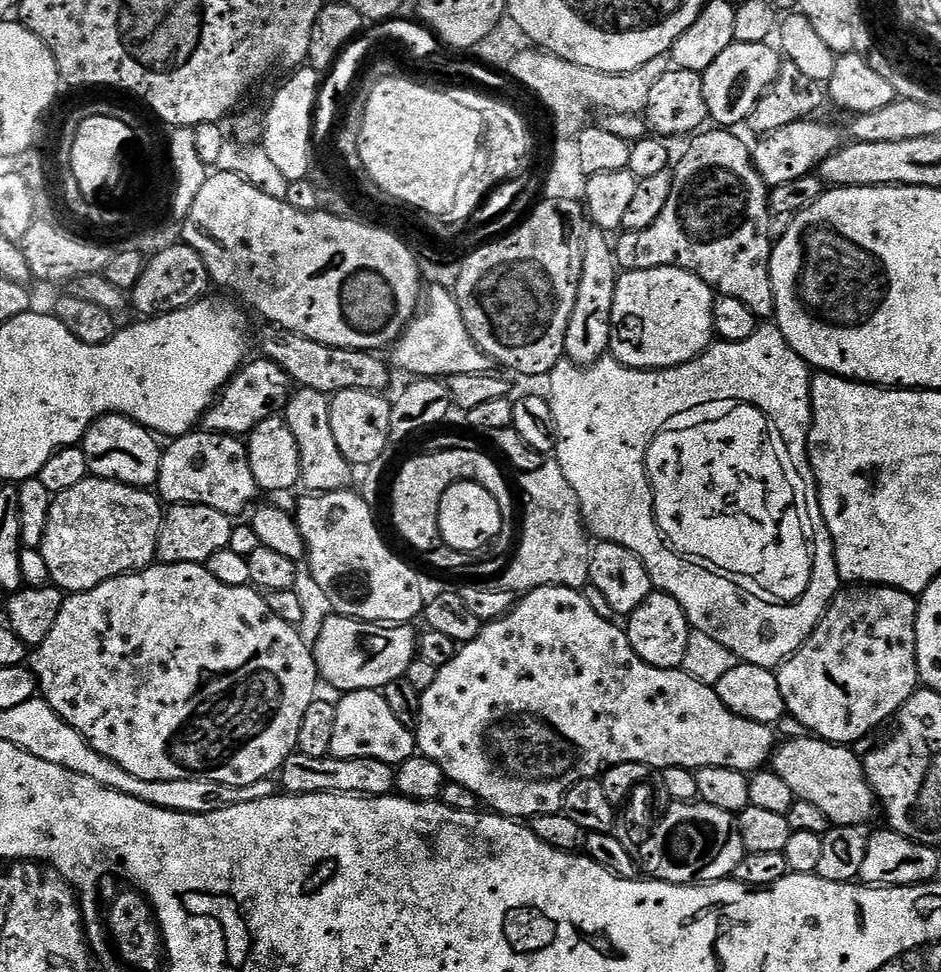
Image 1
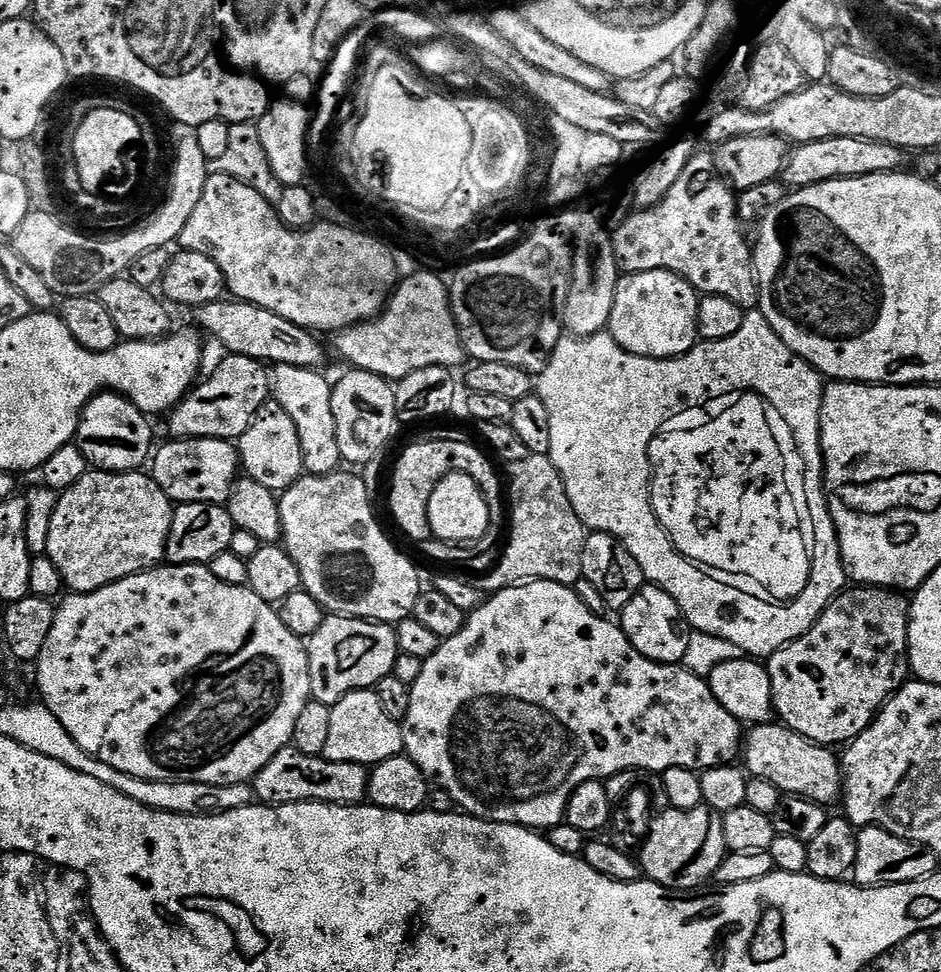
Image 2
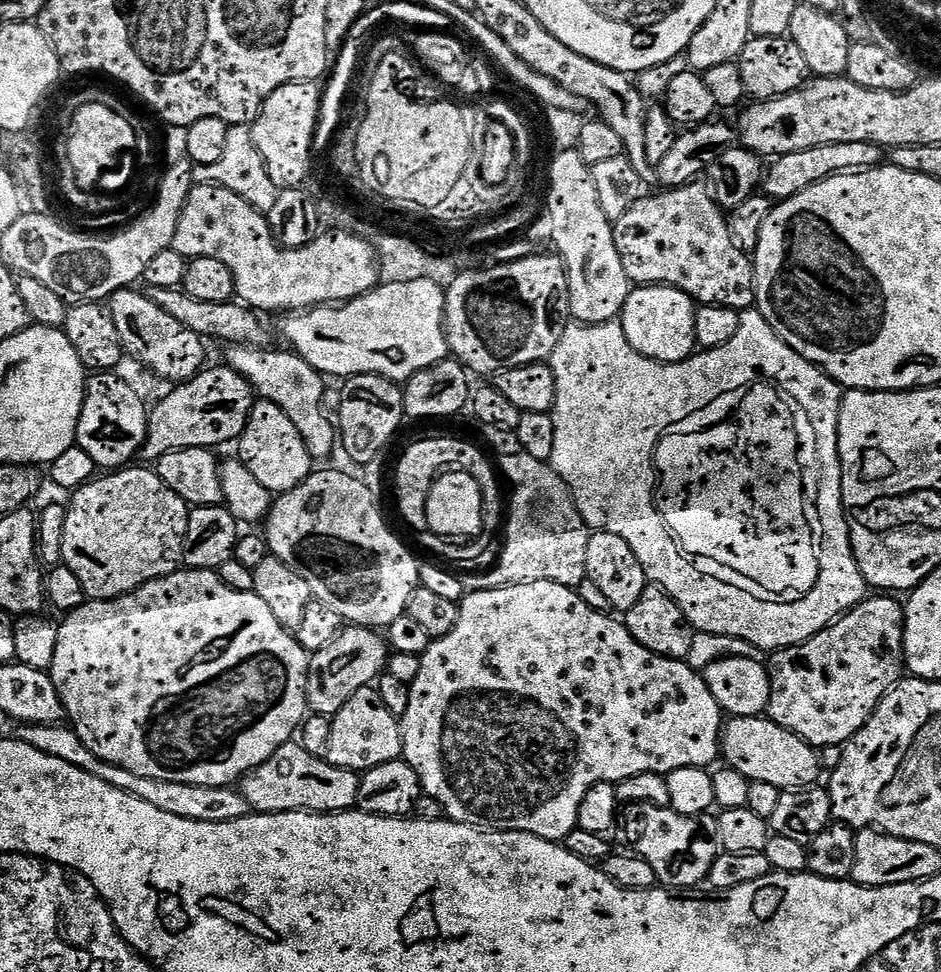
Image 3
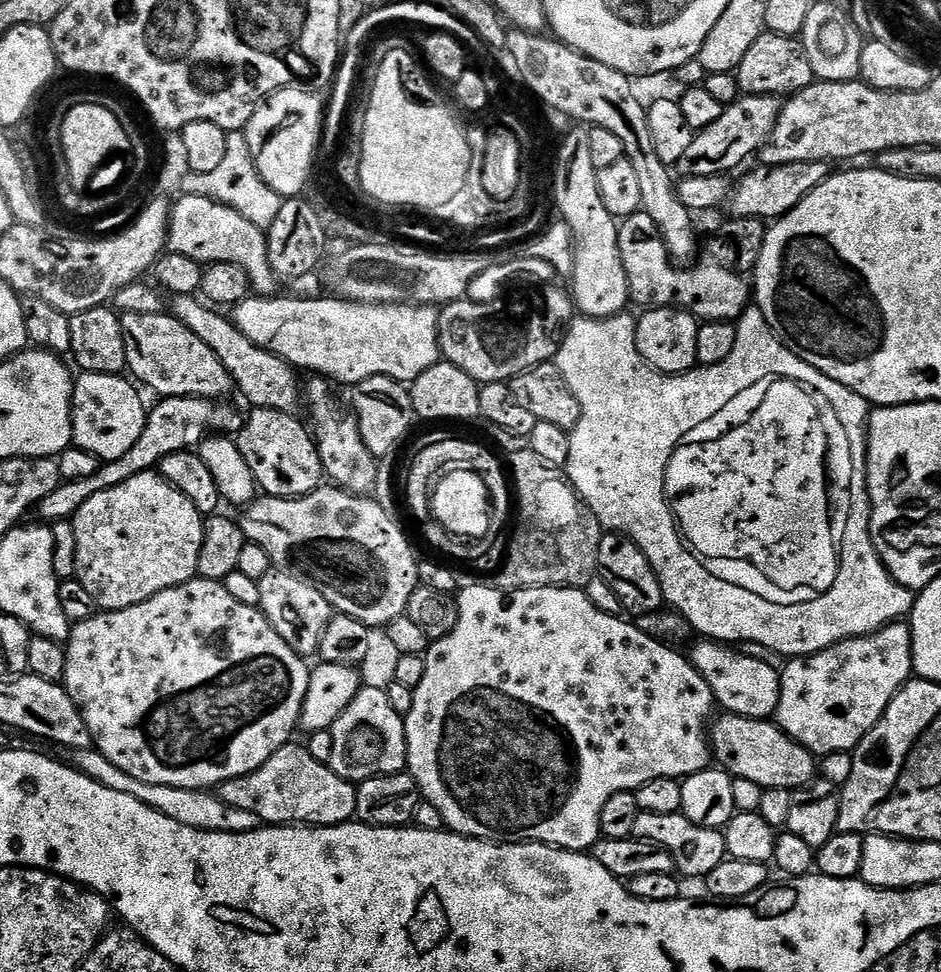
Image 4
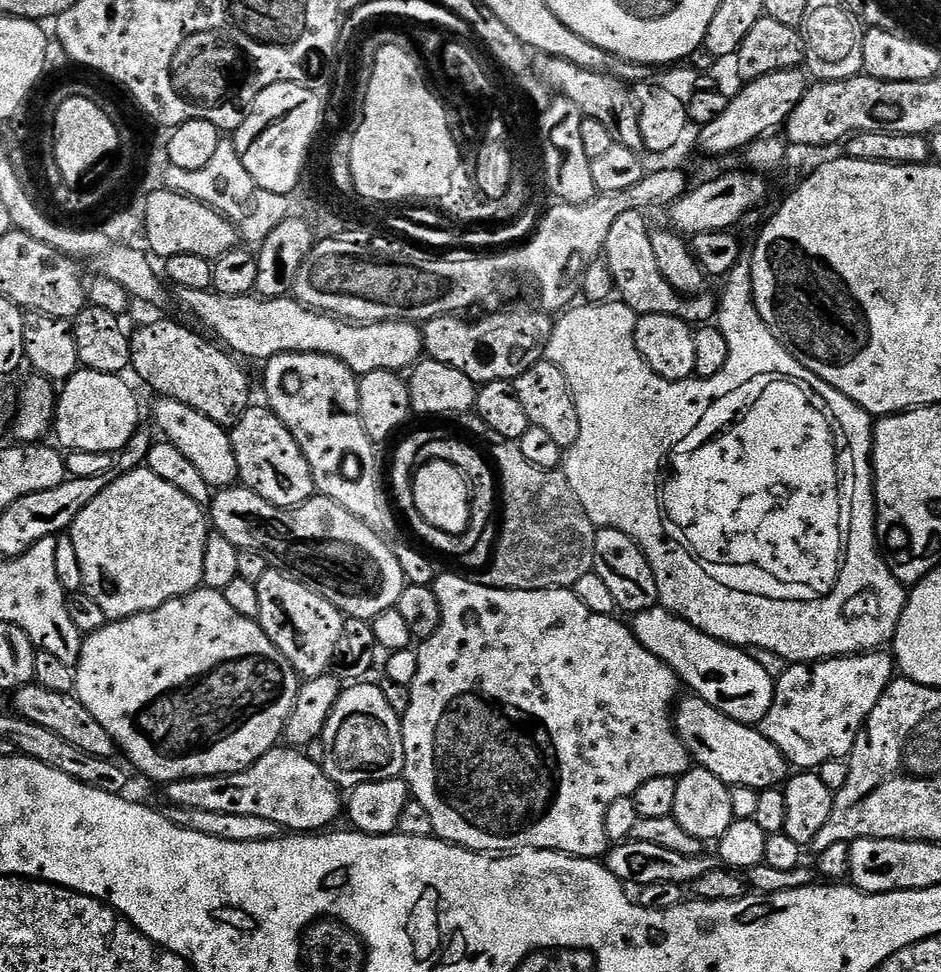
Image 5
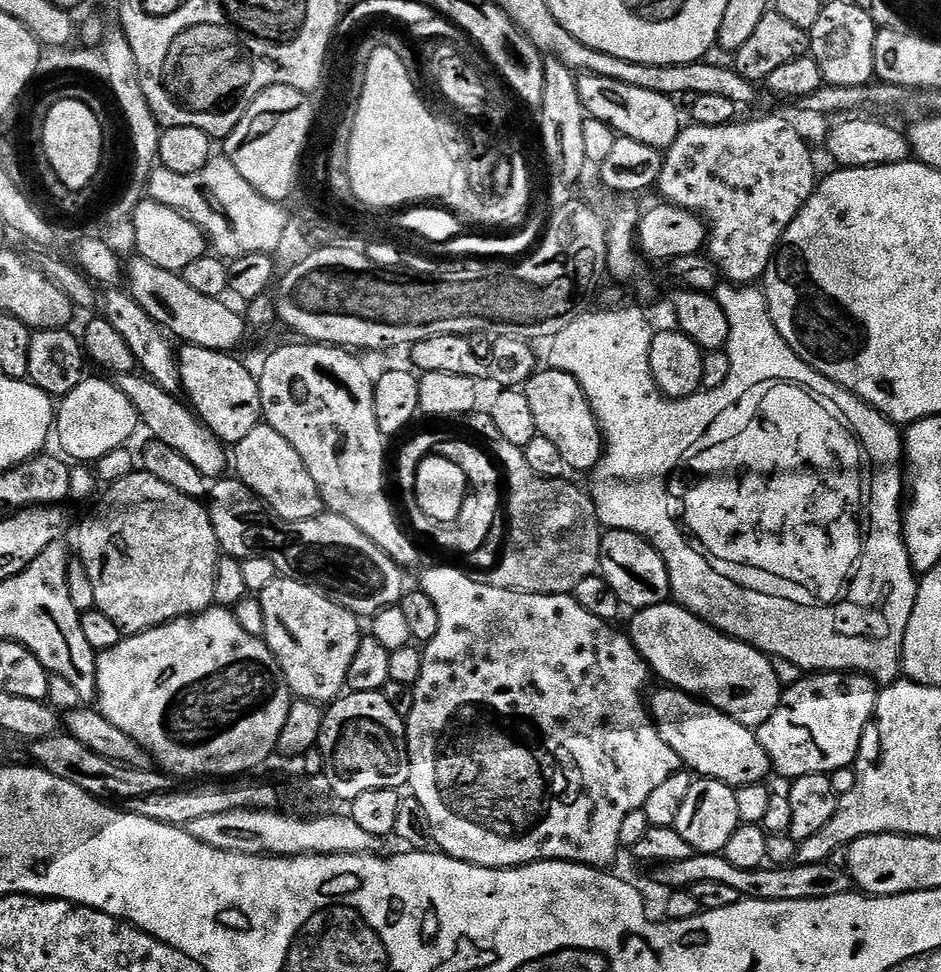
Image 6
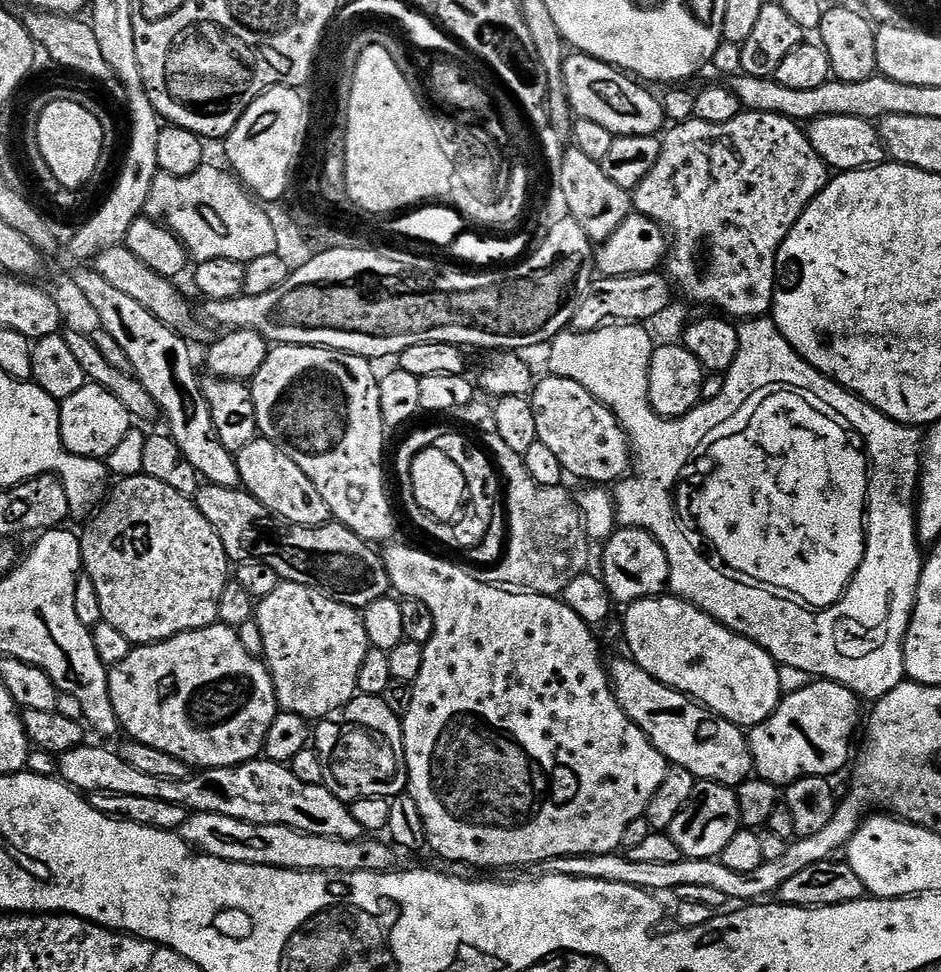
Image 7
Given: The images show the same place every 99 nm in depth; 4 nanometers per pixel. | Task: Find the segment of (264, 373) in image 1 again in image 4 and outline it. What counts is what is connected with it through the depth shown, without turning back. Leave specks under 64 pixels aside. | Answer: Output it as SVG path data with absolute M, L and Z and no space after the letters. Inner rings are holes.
M165 396L157 399L155 402L157 404L153 408L151 405L148 412L146 426L142 430L142 438L138 438L138 442L134 442L134 446L130 450L126 450L126 454L122 454L122 458L101 463L100 469L94 474L90 474L90 478L63 481L50 494L46 494L46 498L42 498L40 504L36 505L34 509L35 515L40 515L37 517L44 522L67 521L75 516L76 511L82 506L82 502L86 502L86 498L94 498L94 494L98 494L110 486L118 486L122 482L126 482L126 478L134 478L139 472L153 471L162 458L166 458L172 452L185 451L189 446L199 445L200 441L209 434L231 433L231 428L234 427L233 429L235 429L242 420L242 416L236 413L235 406L228 404L232 402L225 402L223 399L207 400L197 396Z

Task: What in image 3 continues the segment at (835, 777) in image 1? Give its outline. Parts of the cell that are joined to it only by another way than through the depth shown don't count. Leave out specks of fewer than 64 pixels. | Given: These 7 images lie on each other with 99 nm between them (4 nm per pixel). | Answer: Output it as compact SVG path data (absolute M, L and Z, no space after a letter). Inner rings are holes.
M763 715L733 716L722 729L723 763L738 770L749 782L766 782L766 786L774 786L780 793L813 787L819 781L820 756L801 736Z

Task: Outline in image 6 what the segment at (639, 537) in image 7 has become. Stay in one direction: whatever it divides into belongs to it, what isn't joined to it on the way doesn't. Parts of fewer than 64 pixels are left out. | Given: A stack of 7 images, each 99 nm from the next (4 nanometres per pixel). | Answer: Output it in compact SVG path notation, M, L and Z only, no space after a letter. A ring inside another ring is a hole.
M617 528L605 531L600 537L600 566L599 575L614 590L621 605L632 607L632 610L658 606L669 603L672 595L670 574L666 570L666 562L662 562L662 554L654 550L648 540L630 530Z

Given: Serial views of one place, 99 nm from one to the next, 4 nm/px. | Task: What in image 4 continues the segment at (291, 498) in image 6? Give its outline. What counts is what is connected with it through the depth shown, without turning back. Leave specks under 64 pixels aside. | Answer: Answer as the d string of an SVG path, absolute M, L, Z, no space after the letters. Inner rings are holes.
M252 408L249 413L235 442L242 458L246 458L246 466L250 466L250 474L254 474L257 489L270 496L291 498L304 496L321 487L320 455L313 433L307 427L304 429L295 420L295 415L287 412L276 412L273 408Z

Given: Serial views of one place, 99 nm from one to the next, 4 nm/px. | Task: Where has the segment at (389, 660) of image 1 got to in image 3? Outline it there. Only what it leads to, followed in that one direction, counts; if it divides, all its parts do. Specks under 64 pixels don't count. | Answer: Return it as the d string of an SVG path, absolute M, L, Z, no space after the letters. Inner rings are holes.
M348 626L328 648L311 657L308 665L308 706L315 715L333 717L350 697L380 679L390 655L389 645L379 631Z

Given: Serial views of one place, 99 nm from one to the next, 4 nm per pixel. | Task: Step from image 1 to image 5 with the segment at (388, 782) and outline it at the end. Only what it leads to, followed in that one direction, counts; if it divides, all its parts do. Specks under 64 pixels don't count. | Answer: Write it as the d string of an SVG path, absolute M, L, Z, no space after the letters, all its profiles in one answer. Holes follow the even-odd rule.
M277 746L262 754L258 762L240 772L231 772L228 776L192 776L189 780L170 780L163 785L164 796L172 803L173 809L189 808L204 810L210 814L238 814L246 818L262 818L276 825L277 829L292 834L316 834L327 829L342 812L342 792L324 772L319 763L304 756L301 749L291 746Z

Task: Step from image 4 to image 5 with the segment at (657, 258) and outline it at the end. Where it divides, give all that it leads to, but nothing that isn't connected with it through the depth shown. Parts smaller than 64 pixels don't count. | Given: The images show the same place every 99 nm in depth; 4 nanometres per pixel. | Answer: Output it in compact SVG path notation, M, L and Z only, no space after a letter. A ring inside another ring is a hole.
M627 212L610 226L610 234L606 234L603 259L612 275L612 283L619 299L630 306L637 317L650 314L666 314L679 320L684 320L693 326L704 326L708 320L717 315L718 300L715 295L701 294L699 296L683 296L676 292L666 278L658 270L658 262L652 260L652 232L645 217L639 212Z

